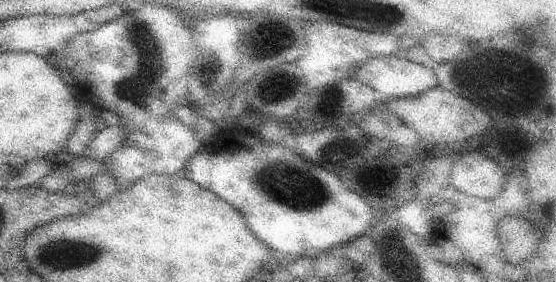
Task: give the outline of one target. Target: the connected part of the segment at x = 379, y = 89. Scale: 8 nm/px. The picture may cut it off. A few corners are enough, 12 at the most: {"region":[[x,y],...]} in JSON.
{"region":[[415,55],[370,59],[352,73],[380,100],[418,95],[438,84]]}

